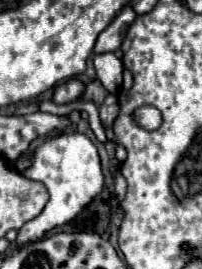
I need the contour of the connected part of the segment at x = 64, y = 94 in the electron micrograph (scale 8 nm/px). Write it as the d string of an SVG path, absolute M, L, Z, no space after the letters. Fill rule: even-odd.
M69 79L61 85L55 87L55 93L53 93L53 103L71 103L71 101L77 101L85 91L85 85L79 81L79 79Z

